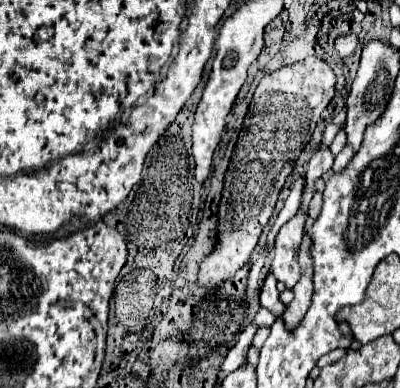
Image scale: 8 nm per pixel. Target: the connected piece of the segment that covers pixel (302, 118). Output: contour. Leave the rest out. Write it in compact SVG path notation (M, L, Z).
M309 56L293 66L267 74L255 88L245 114L237 146L225 172L223 194L217 210L217 242L199 268L199 286L215 288L241 270L255 250L263 228L269 224L279 194L293 166L315 130L321 112L335 94L335 74L319 58Z

